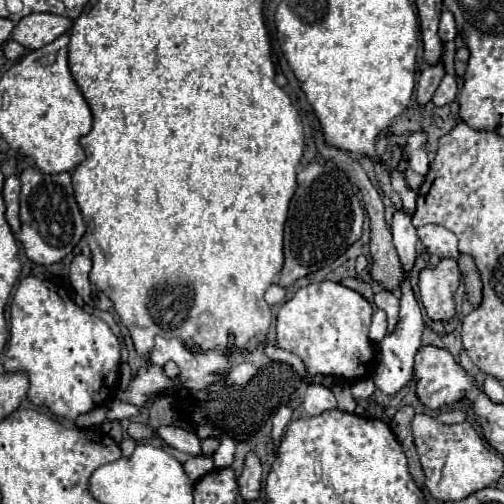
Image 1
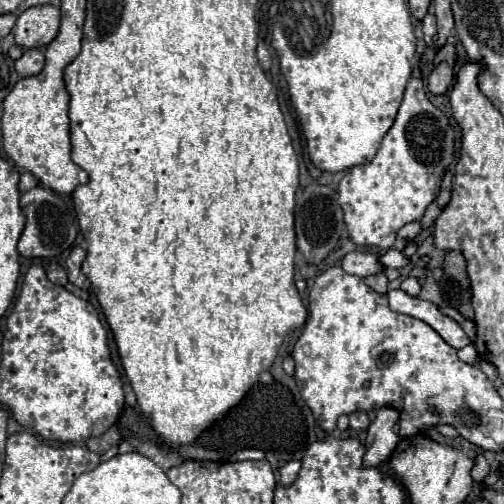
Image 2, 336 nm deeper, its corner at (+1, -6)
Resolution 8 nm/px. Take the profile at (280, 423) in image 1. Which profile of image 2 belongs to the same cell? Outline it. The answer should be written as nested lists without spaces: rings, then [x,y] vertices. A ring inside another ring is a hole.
[[[292,461],[292,463],[286,463],[282,469],[280,469],[280,483],[282,485],[290,485],[296,475],[300,471],[300,461]]]

